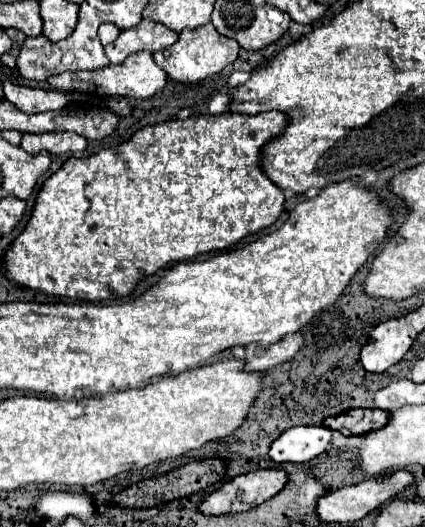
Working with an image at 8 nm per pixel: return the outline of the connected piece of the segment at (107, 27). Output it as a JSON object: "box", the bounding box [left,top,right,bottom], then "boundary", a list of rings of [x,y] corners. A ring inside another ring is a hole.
{"box":[98,23,121,46],"boundary":[[[102,23],[98,28],[98,36],[101,38],[101,44],[107,46],[115,41],[121,30],[112,23]]]}

